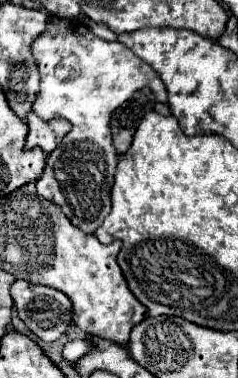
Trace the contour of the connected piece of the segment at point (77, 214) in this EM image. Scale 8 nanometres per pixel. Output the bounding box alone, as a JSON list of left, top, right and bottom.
[33,16,167,234]

